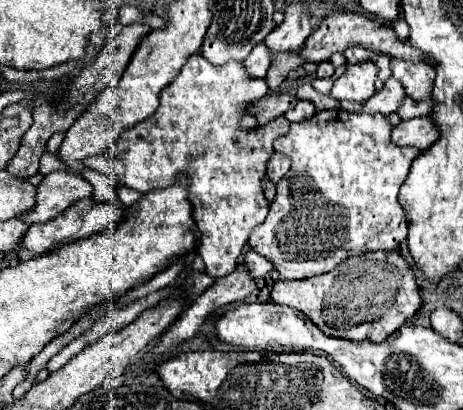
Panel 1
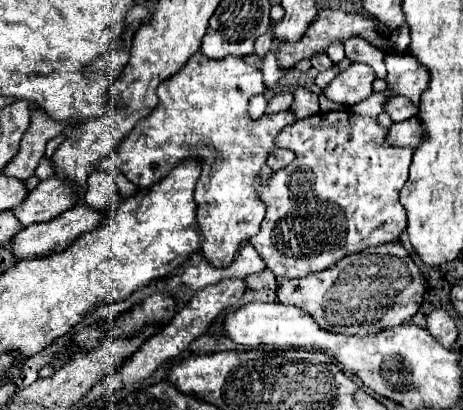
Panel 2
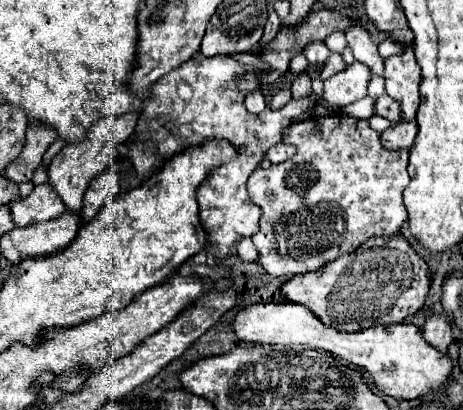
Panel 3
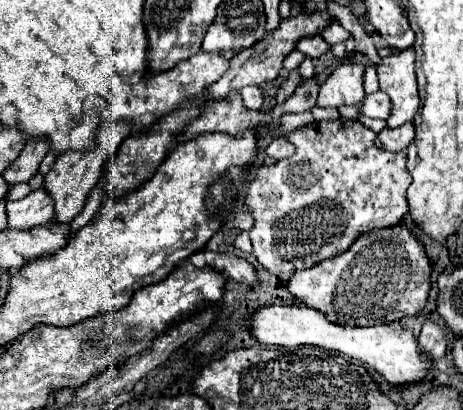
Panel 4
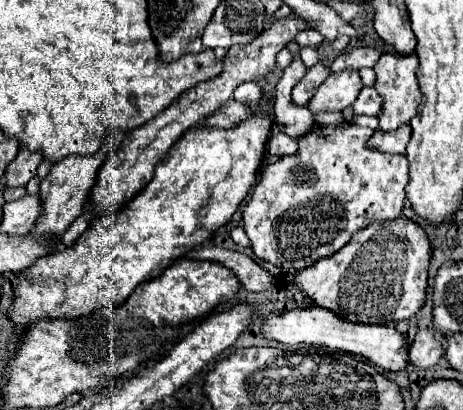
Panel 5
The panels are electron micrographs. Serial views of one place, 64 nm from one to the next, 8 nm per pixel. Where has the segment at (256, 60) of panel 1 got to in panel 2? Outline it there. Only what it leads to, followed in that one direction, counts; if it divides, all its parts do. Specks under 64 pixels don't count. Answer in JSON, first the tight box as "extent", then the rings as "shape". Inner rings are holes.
{"extent":[254,30,272,58],"shape":[[[268,30],[262,38],[258,38],[256,40],[256,44],[254,44],[254,54],[258,56],[258,58],[264,58],[266,54],[268,54],[268,50],[272,48],[272,30]]]}

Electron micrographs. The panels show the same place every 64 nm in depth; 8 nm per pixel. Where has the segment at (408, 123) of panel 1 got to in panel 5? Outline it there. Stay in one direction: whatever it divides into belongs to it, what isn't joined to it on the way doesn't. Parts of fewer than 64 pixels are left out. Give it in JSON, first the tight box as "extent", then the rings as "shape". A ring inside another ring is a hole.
{"extent":[368,124,412,154],"shape":[[[402,124],[392,132],[380,132],[380,130],[374,132],[374,136],[368,140],[368,146],[388,154],[404,154],[410,136],[412,136],[410,124]]]}

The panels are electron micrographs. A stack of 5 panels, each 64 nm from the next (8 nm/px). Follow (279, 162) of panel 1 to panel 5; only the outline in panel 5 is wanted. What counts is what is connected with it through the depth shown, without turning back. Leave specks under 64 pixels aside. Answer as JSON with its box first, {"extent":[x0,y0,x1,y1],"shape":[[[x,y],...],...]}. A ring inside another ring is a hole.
{"extent":[268,132,298,156],"shape":[[[274,132],[270,142],[268,142],[268,154],[270,156],[286,156],[286,154],[294,154],[296,150],[298,150],[296,140],[286,136],[284,132]]]}

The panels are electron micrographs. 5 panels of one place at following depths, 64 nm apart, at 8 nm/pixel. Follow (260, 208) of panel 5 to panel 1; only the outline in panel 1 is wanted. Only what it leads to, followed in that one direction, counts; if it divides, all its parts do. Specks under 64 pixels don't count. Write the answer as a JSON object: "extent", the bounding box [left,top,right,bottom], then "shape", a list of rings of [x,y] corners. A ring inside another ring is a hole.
{"extent":[248,110,422,280],"shape":[[[326,110],[326,112],[316,112],[312,118],[306,118],[302,122],[296,122],[296,124],[290,124],[290,132],[282,138],[278,138],[274,142],[274,150],[276,152],[288,152],[290,154],[290,160],[292,160],[292,166],[290,166],[290,172],[286,174],[284,180],[280,180],[278,184],[278,190],[276,190],[276,198],[270,202],[270,212],[266,216],[266,220],[252,230],[250,238],[248,238],[248,246],[262,254],[264,258],[268,258],[276,270],[286,278],[286,280],[304,280],[304,278],[312,278],[312,276],[320,276],[324,272],[330,272],[334,266],[338,266],[340,262],[344,262],[346,258],[350,256],[362,256],[366,252],[376,252],[376,250],[384,250],[384,252],[392,252],[396,248],[400,248],[400,244],[406,240],[408,236],[408,224],[404,220],[404,210],[398,202],[398,190],[400,186],[404,184],[406,176],[408,176],[408,170],[410,170],[410,164],[412,160],[422,152],[420,148],[412,148],[412,146],[398,146],[398,144],[392,144],[390,140],[390,132],[392,132],[392,124],[388,120],[386,114],[380,114],[380,112],[358,112],[358,114],[350,114],[350,112],[344,112],[344,110]]]}

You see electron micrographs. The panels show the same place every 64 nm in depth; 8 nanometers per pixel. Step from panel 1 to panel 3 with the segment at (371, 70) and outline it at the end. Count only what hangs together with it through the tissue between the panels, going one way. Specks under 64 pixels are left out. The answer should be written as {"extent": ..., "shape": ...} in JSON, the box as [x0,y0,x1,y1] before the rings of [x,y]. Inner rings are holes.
{"extent":[324,62,372,108],"shape":[[[354,62],[324,82],[324,98],[328,104],[344,108],[368,94],[370,78],[372,70],[360,62]]]}

